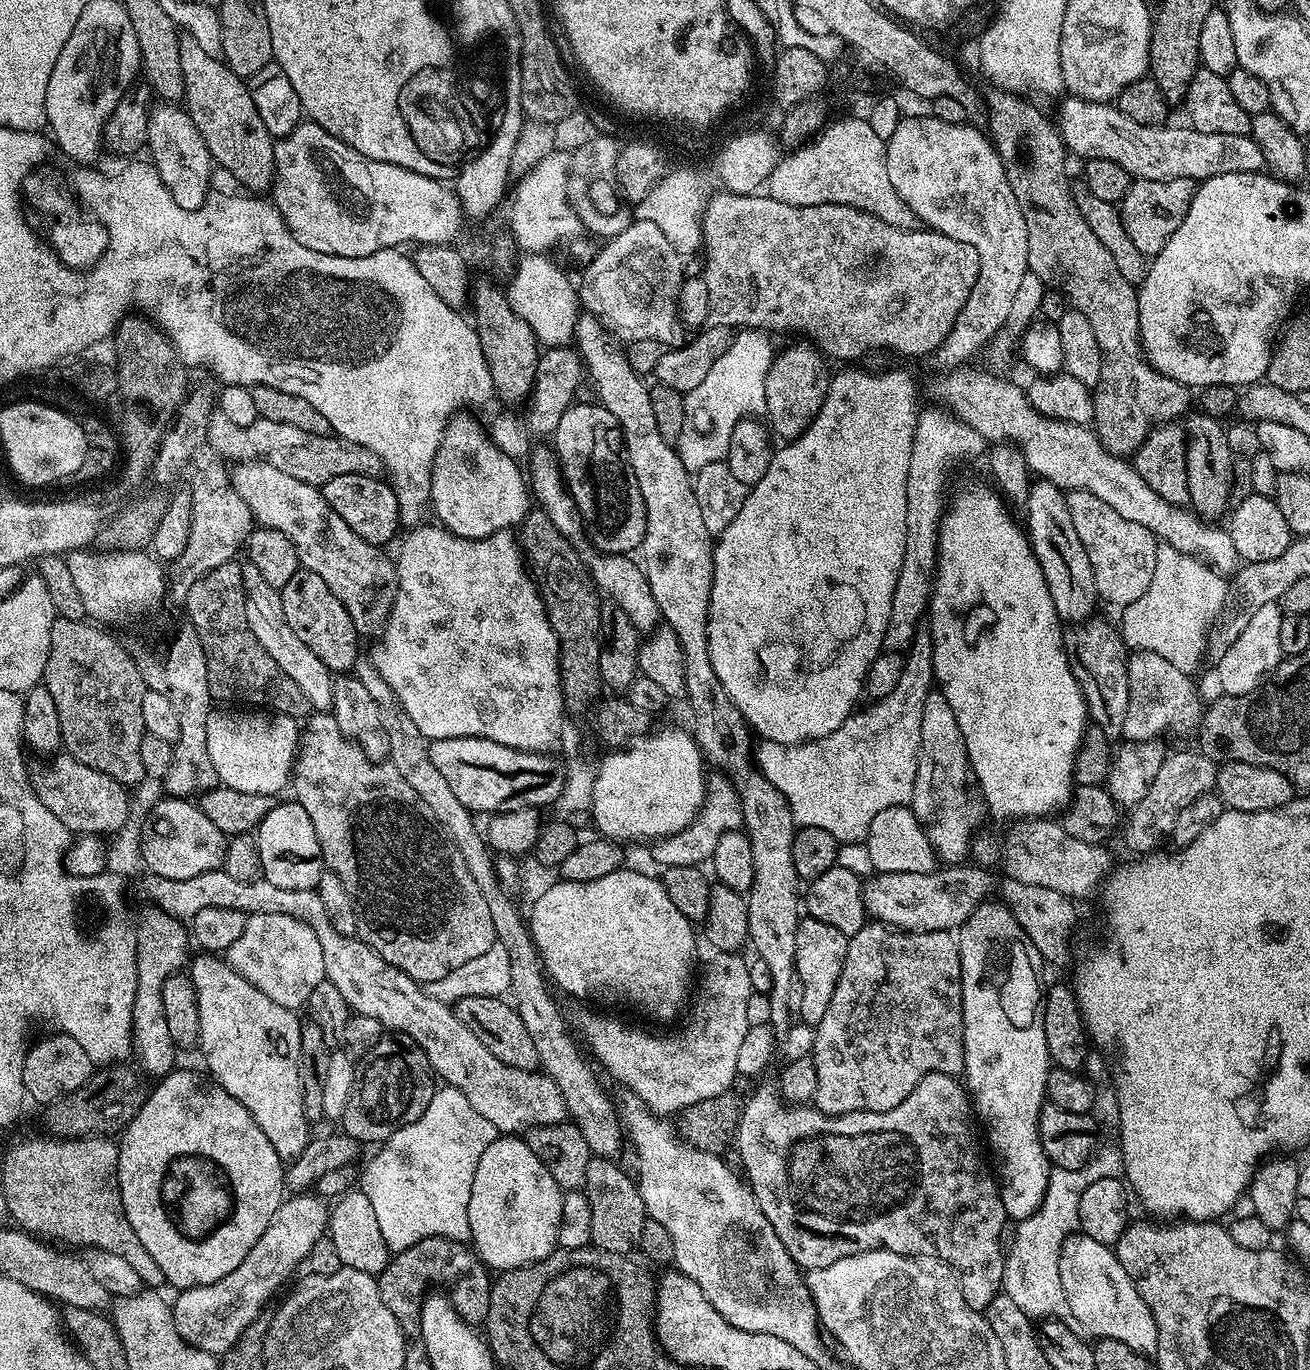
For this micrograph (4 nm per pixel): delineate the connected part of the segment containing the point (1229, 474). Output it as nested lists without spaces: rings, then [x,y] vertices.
[[[1199,410],[1189,411],[1183,425],[1188,442],[1186,482],[1190,486],[1190,508],[1203,520],[1219,521],[1219,516],[1229,511],[1234,478],[1234,457],[1227,445],[1225,425]]]

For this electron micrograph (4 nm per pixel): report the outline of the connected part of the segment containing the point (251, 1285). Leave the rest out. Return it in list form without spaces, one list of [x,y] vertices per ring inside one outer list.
[[[292,1194],[274,1210],[270,1226],[254,1242],[250,1254],[226,1278],[210,1282],[206,1286],[186,1288],[171,1305],[172,1321],[178,1334],[198,1350],[223,1354],[229,1352],[240,1337],[256,1322],[256,1315],[264,1303],[279,1288],[280,1282],[289,1274],[295,1264],[303,1265],[308,1259],[314,1242],[325,1235],[330,1208],[319,1195]]]

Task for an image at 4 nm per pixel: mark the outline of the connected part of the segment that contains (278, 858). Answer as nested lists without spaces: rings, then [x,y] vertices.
[[[273,803],[266,818],[262,818],[259,828],[255,829],[254,835],[258,842],[262,878],[266,882],[273,886],[282,886],[282,890],[315,888],[322,871],[318,834],[314,834],[310,817],[300,804]]]

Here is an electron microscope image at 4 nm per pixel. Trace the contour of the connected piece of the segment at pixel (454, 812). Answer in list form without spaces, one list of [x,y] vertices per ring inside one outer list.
[[[366,656],[357,657],[353,668],[353,675],[362,686],[369,691],[370,698],[377,703],[377,711],[380,717],[382,730],[385,730],[389,741],[388,762],[398,770],[402,778],[413,787],[414,792],[422,798],[422,802],[430,807],[440,825],[447,830],[448,837],[462,854],[462,860],[466,862],[467,870],[474,877],[478,890],[482,891],[482,898],[489,907],[490,918],[493,919],[497,941],[504,944],[508,950],[510,985],[509,993],[513,1000],[517,1014],[525,1023],[534,1041],[534,1048],[539,1052],[539,1067],[544,1075],[558,1086],[562,1092],[563,1101],[566,1102],[568,1116],[571,1117],[576,1128],[590,1146],[593,1155],[614,1158],[624,1147],[624,1131],[619,1122],[613,1099],[602,1092],[593,1070],[586,1064],[577,1044],[567,1033],[566,1020],[562,1016],[559,1006],[550,996],[546,986],[546,973],[543,969],[540,953],[528,931],[527,923],[523,915],[519,914],[515,904],[505,893],[505,887],[500,882],[496,872],[493,853],[485,838],[476,826],[475,815],[458,801],[447,785],[446,778],[434,767],[430,760],[428,745],[429,741],[422,734],[418,726],[411,721],[404,707],[398,702],[390,686],[372,660]]]

